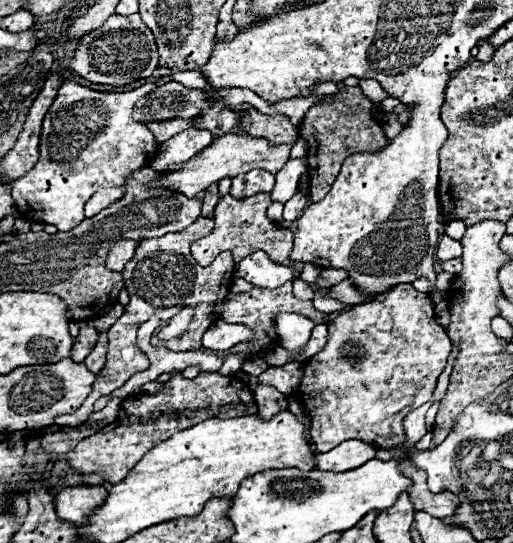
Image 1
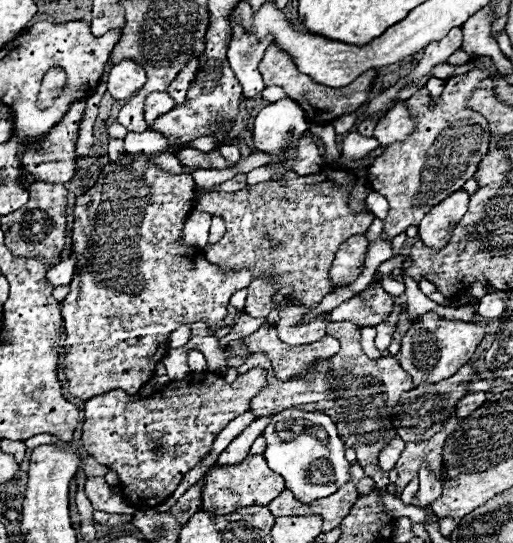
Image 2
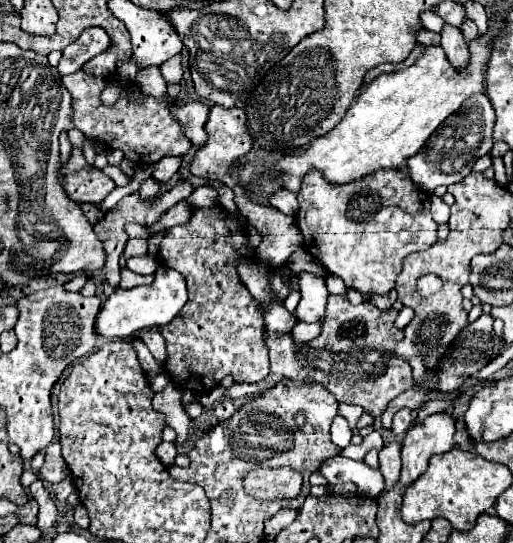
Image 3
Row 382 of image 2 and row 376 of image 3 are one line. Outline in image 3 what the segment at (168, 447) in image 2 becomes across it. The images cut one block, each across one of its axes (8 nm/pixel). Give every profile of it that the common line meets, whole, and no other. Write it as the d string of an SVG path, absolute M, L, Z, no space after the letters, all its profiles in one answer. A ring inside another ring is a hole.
M194 208L192 216L186 224L174 226L166 230L166 236L160 242L158 258L166 268L174 268L186 278L188 286L188 302L178 312L178 316L170 322L160 326L160 334L166 340L166 362L164 372L170 376L172 384L180 390L190 392L210 392L214 390L222 378L234 376L234 382L260 382L268 376L268 346L264 342L264 314L262 304L248 292L244 282L238 274L238 264L242 260L254 258L248 250L248 236L238 234L216 234L210 232L210 208Z

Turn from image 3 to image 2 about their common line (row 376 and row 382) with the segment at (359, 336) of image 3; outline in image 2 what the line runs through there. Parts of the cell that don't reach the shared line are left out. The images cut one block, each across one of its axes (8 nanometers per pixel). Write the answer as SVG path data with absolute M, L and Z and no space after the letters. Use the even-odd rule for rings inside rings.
M332 322L326 330L330 336L340 340L340 352L316 366L316 374L308 374L306 378L300 380L288 380L280 382L274 378L274 372L270 370L270 360L266 354L250 354L248 360L238 368L238 376L246 374L252 368L262 368L266 372L266 388L260 390L252 400L250 400L250 410L254 412L256 418L262 416L274 416L280 414L282 410L288 408L300 408L306 412L324 412L330 416L336 426L342 442L350 448L356 450L358 462L364 468L366 476L374 480L374 488L378 492L386 492L388 486L388 472L380 470L378 466L378 454L384 450L384 446L396 438L394 426L390 426L390 410L394 410L398 398L406 392L412 390L412 378L406 374L396 358L378 358L378 360L368 360L368 356L362 352L360 346L360 328L352 322ZM302 396L308 396L308 402L302 400ZM312 396L312 398L310 398ZM302 400L302 404L300 404ZM374 432L390 432L390 434L374 434Z

